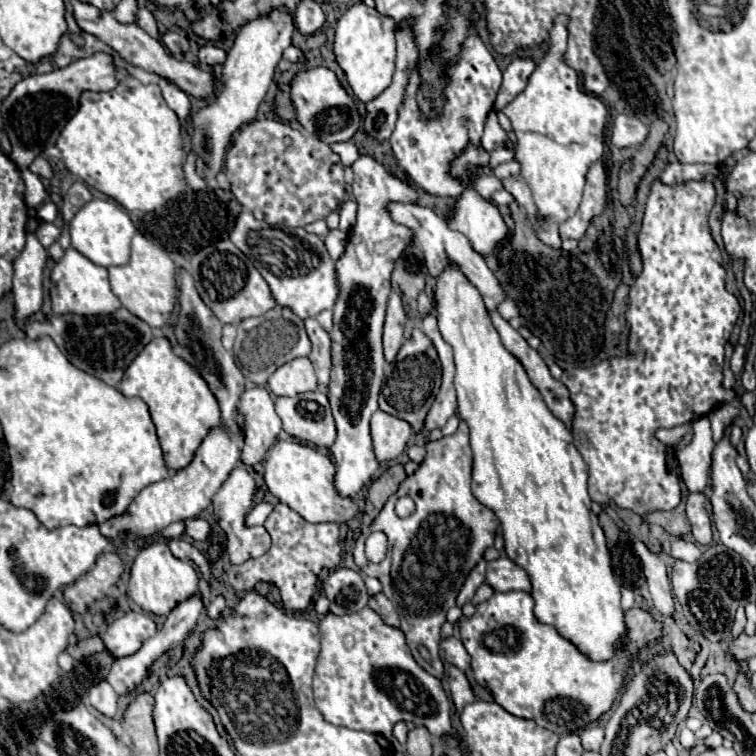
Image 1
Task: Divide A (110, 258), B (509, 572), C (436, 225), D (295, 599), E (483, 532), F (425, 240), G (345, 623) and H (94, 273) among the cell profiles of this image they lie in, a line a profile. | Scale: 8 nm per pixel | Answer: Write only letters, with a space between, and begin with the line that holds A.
A
B
C F
D
E
G
H

